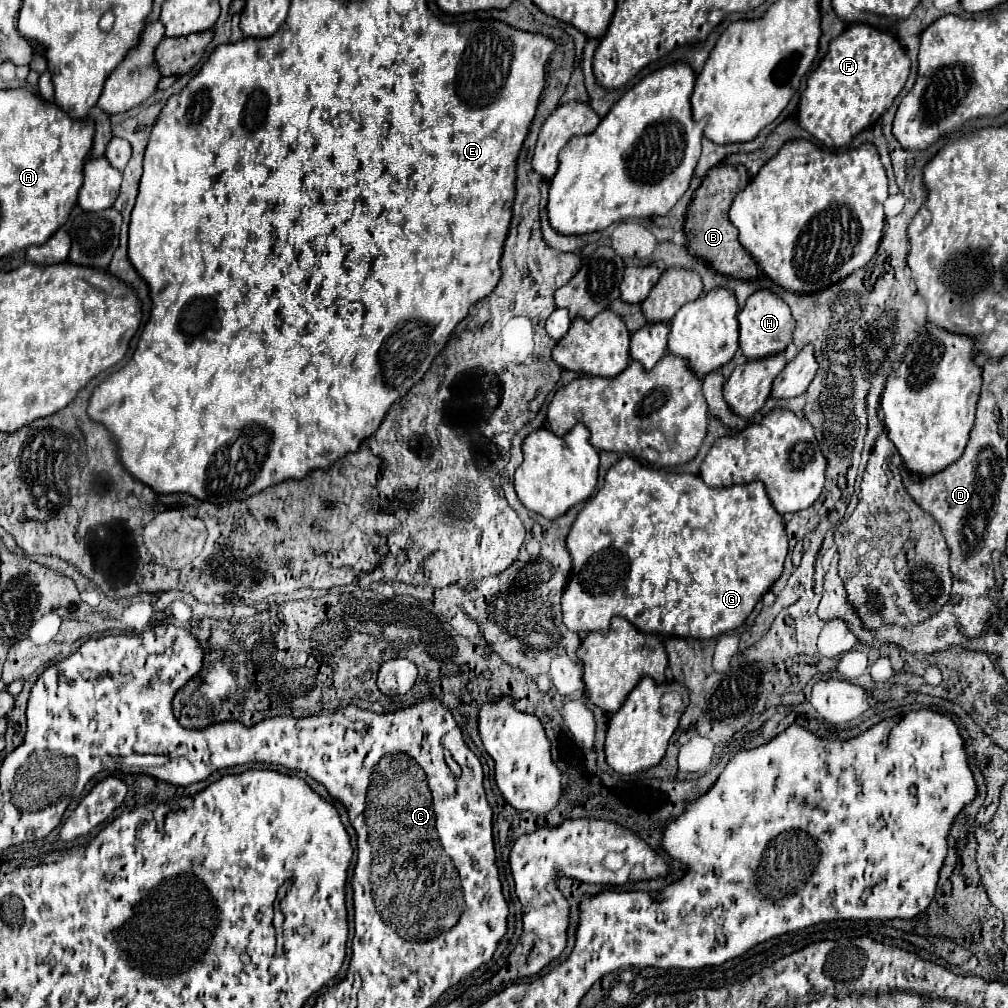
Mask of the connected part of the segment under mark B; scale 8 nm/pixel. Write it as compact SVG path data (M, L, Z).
M715 165L707 177L703 179L701 187L695 191L691 207L685 215L685 233L687 233L687 247L693 255L703 257L717 273L733 275L737 279L755 279L757 277L757 263L755 259L741 247L737 239L737 229L729 221L729 207L739 191L749 185L749 171L743 165Z

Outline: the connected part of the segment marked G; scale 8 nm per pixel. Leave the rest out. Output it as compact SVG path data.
M633 457L619 459L605 475L603 489L595 493L583 507L583 511L577 515L569 537L567 537L567 549L573 557L573 569L569 583L565 587L565 593L561 597L561 611L563 611L563 623L571 631L607 631L609 621L613 615L625 617L635 627L639 627L643 633L663 633L671 637L683 637L683 639L715 639L717 635L723 635L727 631L733 631L743 625L743 621L753 611L755 603L763 593L771 589L771 585L779 579L783 571L783 561L789 551L789 541L785 533L785 525L781 515L775 511L765 485L761 481L753 483L741 483L731 487L707 487L698 475L687 475L687 473L669 473L663 469L651 469L645 467L641 461Z

